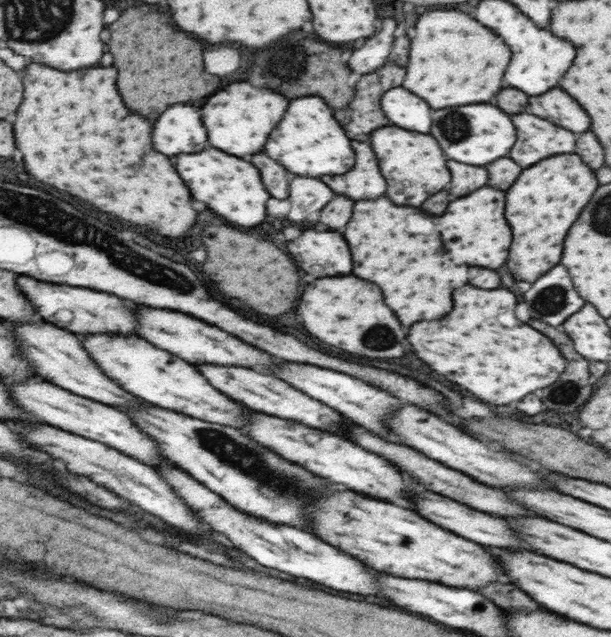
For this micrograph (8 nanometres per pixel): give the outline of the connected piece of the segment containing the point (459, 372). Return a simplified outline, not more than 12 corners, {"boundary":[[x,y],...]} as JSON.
{"boundary":[[463,285],[411,325],[435,373],[493,405],[551,385],[565,359],[517,323],[515,295]]}

